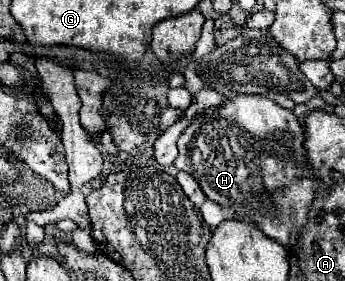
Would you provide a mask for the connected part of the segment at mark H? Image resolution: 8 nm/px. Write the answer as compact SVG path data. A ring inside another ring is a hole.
M234 95L228 103L222 103L214 113L194 119L178 139L180 155L174 161L176 169L188 171L200 183L204 195L228 209L248 223L254 223L268 237L280 245L294 247L300 229L308 221L308 211L314 201L314 175L304 161L304 129L290 109L284 109L260 95Z

